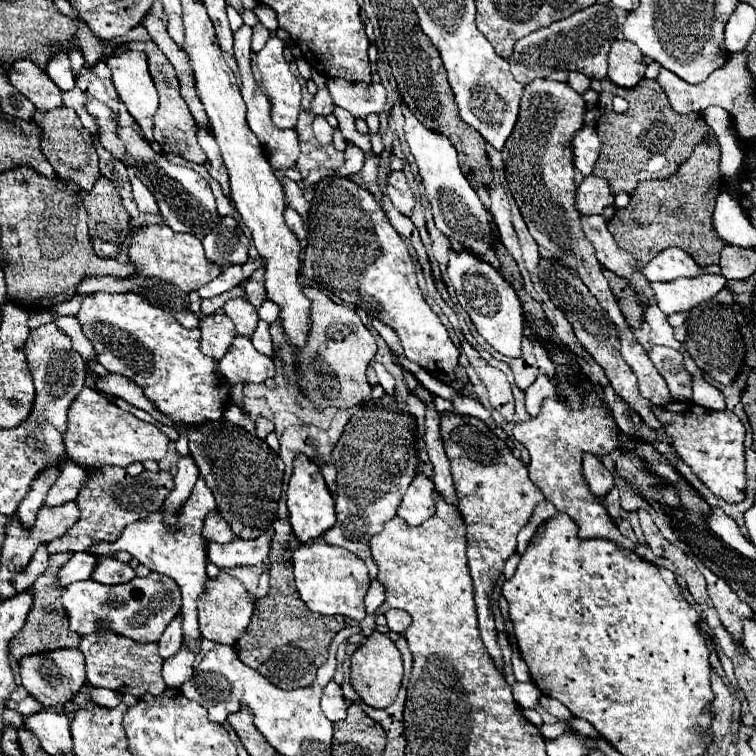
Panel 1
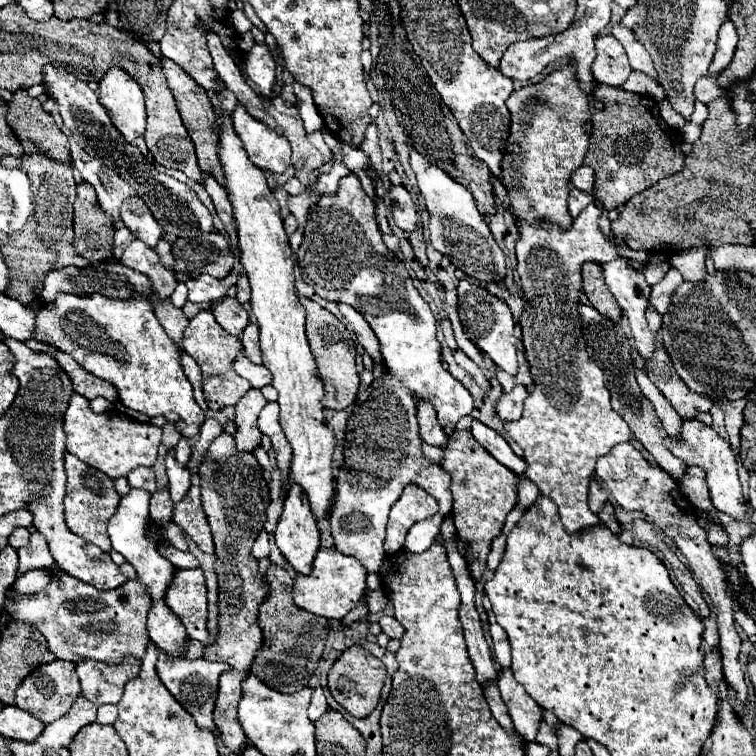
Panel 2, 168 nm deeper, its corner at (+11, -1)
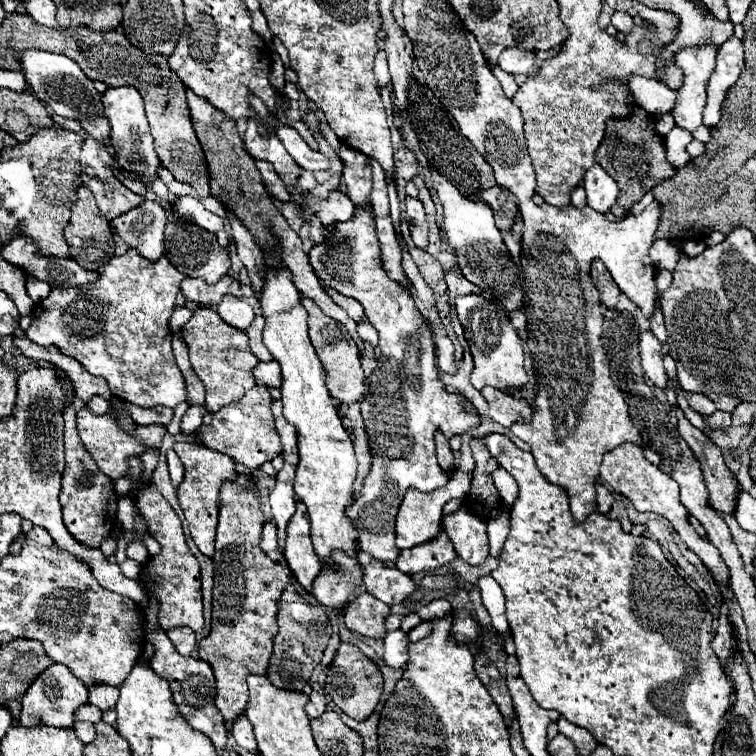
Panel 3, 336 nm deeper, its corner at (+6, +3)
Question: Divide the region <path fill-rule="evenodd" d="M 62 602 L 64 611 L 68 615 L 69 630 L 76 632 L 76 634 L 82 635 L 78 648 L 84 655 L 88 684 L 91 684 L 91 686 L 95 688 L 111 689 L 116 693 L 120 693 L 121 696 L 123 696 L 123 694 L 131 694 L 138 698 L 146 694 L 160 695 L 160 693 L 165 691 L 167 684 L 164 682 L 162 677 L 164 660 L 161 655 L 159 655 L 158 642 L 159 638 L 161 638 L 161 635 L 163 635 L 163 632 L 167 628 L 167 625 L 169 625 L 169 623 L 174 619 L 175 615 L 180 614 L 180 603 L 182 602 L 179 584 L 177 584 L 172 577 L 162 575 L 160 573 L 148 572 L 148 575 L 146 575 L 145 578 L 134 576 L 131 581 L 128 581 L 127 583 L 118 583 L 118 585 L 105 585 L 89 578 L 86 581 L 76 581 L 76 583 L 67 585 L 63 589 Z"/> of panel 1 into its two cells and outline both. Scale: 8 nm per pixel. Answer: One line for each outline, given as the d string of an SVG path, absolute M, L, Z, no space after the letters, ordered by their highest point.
M148 572L145 578L134 576L131 581L118 583L118 585L105 585L91 578L86 581L76 581L63 589L62 602L64 611L68 615L69 630L76 632L76 634L85 636L94 634L94 631L98 630L110 630L112 634L123 635L124 638L133 639L133 641L158 644L167 625L175 615L180 614L182 596L179 584L172 577Z
M110 630L94 631L94 634L87 634L82 636L79 650L84 655L84 662L86 665L87 683L95 688L107 688L123 694L135 695L140 698L142 695L160 695L167 684L162 677L163 662L161 655L159 655L158 644L142 643L133 641L133 639L124 638L123 635L112 634Z

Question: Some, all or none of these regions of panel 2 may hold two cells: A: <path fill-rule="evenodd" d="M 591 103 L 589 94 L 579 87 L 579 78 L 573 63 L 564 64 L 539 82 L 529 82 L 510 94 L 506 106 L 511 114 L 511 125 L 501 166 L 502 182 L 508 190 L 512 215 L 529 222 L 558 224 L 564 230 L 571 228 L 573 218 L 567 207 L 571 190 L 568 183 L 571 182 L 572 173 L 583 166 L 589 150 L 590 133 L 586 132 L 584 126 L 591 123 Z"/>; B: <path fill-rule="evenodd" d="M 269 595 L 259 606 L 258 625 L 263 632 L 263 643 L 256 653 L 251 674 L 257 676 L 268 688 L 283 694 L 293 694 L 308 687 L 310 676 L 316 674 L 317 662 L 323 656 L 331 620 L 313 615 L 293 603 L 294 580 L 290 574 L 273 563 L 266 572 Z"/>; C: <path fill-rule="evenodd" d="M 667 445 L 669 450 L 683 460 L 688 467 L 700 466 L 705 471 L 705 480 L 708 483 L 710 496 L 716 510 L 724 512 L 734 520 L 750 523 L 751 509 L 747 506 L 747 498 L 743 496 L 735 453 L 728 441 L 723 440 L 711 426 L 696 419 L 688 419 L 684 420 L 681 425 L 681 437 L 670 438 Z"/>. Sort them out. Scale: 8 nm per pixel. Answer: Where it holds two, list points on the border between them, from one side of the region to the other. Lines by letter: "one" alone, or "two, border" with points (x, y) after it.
A: one
B: one
C: one

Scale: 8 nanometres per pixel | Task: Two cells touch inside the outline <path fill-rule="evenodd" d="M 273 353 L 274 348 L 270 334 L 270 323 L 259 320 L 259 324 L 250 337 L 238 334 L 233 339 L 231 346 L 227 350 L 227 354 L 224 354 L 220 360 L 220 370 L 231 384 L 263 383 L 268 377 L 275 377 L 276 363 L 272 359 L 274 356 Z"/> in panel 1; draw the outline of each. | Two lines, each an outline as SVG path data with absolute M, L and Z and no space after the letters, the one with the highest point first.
M259 320L255 331L250 336L251 342L259 353L263 353L267 357L272 358L274 355L274 348L272 344L272 337L270 334L270 323L267 321Z
M239 334L233 339L219 365L231 384L259 384L268 377L274 378L276 374L274 360L259 353L250 337Z

